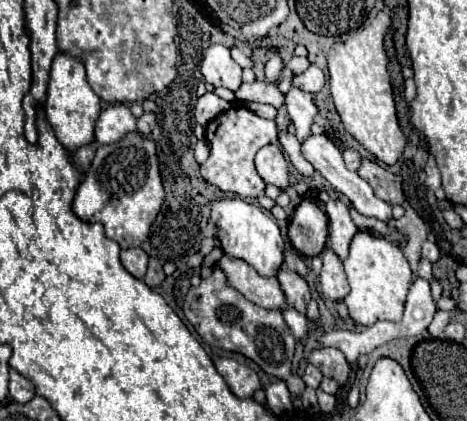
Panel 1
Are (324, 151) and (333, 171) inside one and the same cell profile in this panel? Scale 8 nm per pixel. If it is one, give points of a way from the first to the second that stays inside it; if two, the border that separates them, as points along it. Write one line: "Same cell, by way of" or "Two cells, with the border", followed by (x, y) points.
Same cell, by way of (318, 157)

